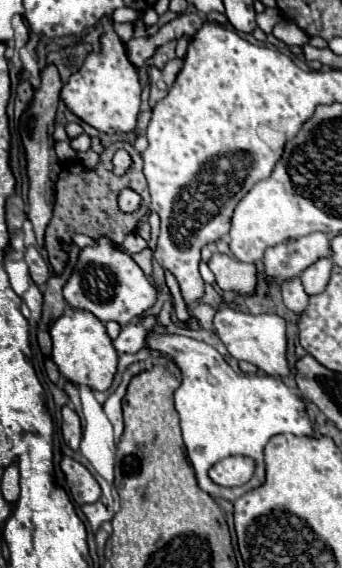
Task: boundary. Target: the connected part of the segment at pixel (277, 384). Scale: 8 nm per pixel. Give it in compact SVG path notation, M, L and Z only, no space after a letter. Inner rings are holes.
M150 333L148 347L172 355L172 361L182 371L184 381L174 393L174 403L180 415L186 455L196 471L196 481L200 489L212 495L214 499L222 497L226 501L234 501L242 497L246 491L252 491L264 483L266 477L264 447L270 441L270 437L280 433L314 437L314 429L302 399L292 389L288 389L282 383L282 379L265 373L259 373L259 376L236 373L214 347L182 335ZM232 455L252 457L256 461L254 477L244 487L234 489L214 487L214 483L208 477L208 469L216 461Z

